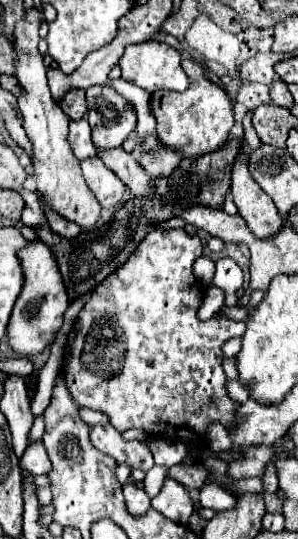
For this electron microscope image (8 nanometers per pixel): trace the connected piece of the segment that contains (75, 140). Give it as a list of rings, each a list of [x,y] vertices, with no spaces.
[[[86,119],[82,121],[70,121],[70,133],[68,133],[68,143],[74,151],[74,155],[78,159],[86,159],[86,157],[94,157],[96,155],[96,147],[90,139],[90,125]]]

